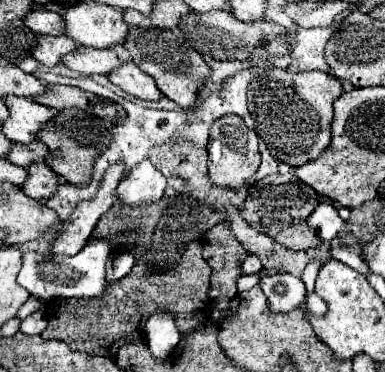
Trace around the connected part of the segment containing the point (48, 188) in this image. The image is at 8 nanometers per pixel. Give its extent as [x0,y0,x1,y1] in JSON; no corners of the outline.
[20,163,58,201]

